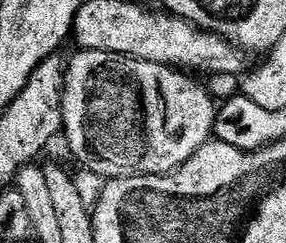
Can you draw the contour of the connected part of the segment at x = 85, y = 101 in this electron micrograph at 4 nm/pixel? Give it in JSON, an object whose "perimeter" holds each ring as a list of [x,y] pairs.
{"perimeter":[[[80,49],[71,58],[66,61],[64,71],[64,94],[62,95],[62,119],[64,127],[62,130],[63,140],[68,140],[68,149],[76,156],[76,161],[80,165],[85,165],[92,173],[97,173],[100,179],[111,179],[114,177],[163,177],[170,173],[175,173],[181,169],[186,162],[193,157],[208,141],[213,140],[213,129],[216,123],[216,114],[218,110],[217,102],[214,100],[211,92],[204,89],[196,81],[191,81],[187,72],[170,65],[159,65],[149,61],[139,61],[126,55],[117,53],[107,53],[106,51],[90,51],[89,49]]]}

